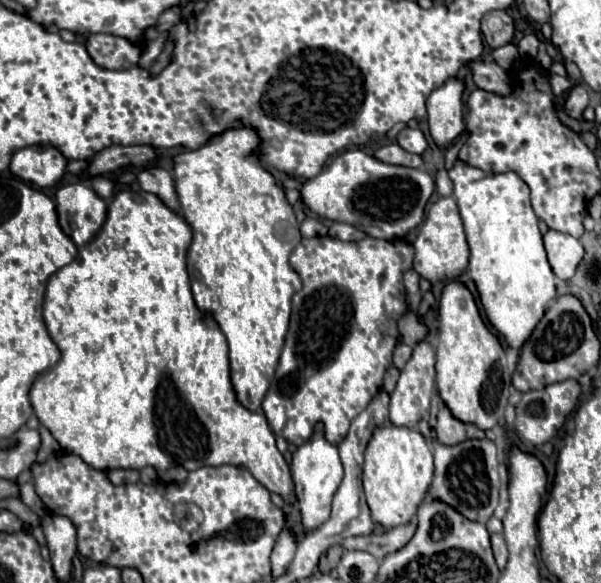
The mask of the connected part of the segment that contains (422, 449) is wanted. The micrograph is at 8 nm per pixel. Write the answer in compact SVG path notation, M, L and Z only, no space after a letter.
M377 427L367 451L363 465L363 489L375 523L393 529L407 525L423 503L429 485L433 481L433 453L421 433L407 427Z

